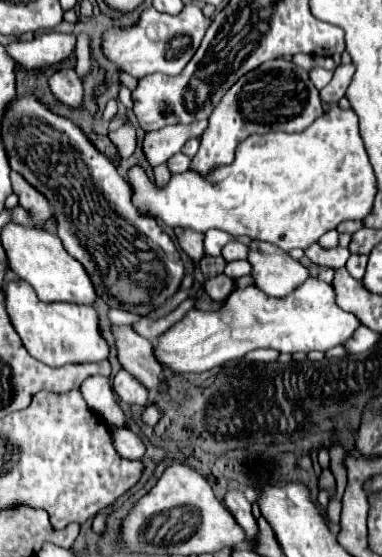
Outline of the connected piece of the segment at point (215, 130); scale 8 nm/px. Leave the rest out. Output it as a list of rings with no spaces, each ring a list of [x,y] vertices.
[[[287,58],[269,60],[255,70],[247,72],[237,80],[223,102],[217,104],[209,118],[209,128],[201,136],[201,148],[193,156],[189,170],[207,178],[215,168],[229,166],[235,158],[235,148],[249,134],[265,134],[265,132],[301,132],[313,124],[315,118],[323,114],[319,90],[309,80],[305,68],[293,64]]]

